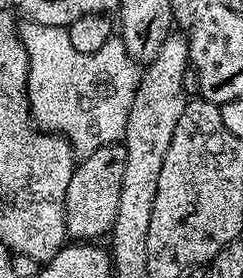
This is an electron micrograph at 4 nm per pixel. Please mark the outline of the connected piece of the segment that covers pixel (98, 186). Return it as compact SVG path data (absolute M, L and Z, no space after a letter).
M121 143L116 144L106 144L100 150L96 150L92 154L88 154L87 156L81 157L75 163L74 173L72 174L72 182L68 182L68 190L64 194L64 202L62 203L62 209L64 210L64 222L66 223L66 235L69 237L71 241L74 242L94 242L99 238L97 236L105 237L107 233L109 233L110 228L113 226L114 220L116 220L117 207L120 201L120 192L121 192L121 182L124 179L124 170L125 170L125 158L126 151L123 148Z

